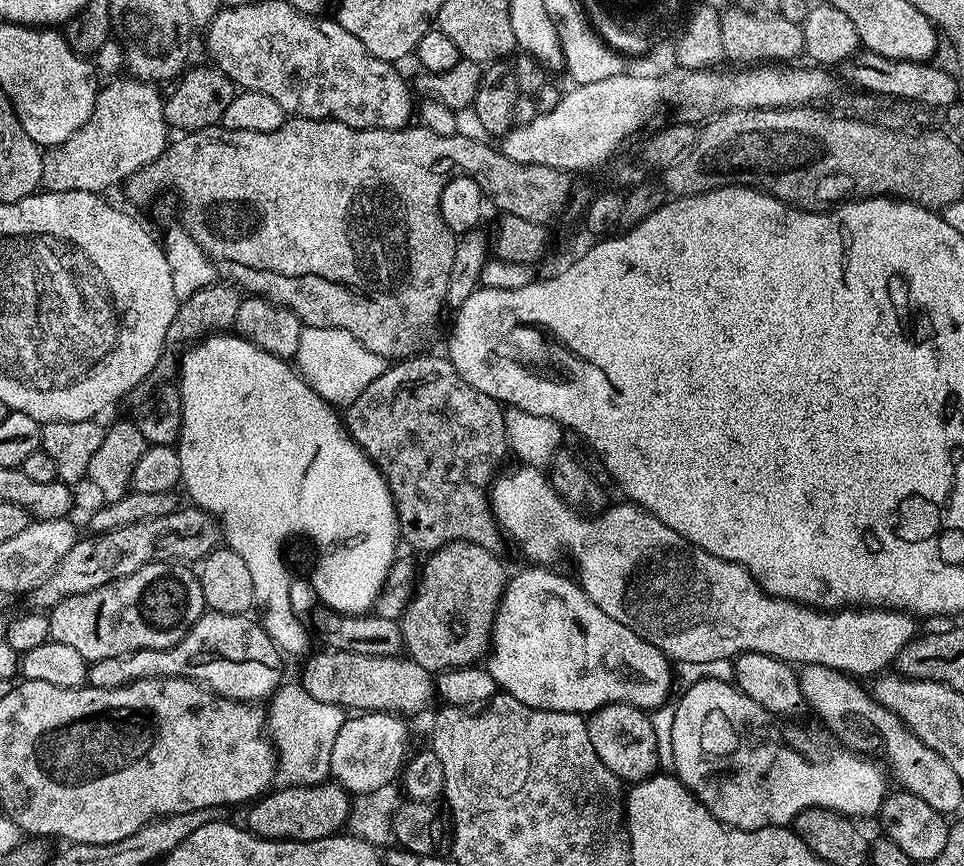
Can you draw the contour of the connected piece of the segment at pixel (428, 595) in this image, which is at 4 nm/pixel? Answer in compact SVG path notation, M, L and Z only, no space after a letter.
M459 540L442 546L418 568L412 600L400 615L404 652L418 666L439 674L451 668L470 668L485 659L492 639L492 619L510 572L491 548Z

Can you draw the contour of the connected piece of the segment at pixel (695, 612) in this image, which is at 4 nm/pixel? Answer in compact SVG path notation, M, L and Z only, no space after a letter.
M527 466L515 467L510 469L509 472L507 470L501 471L490 485L492 515L495 516L497 525L502 529L503 535L507 539L509 536L516 543L517 550L524 552L528 562L536 566L551 565L553 563L551 560L559 558L560 548L565 548L572 555L573 562L576 563L575 579L578 581L580 589L590 598L590 602L594 602L594 606L598 606L598 610L610 614L610 618L614 618L614 622L622 622L622 626L634 630L634 634L638 634L646 642L653 644L659 652L664 653L668 657L669 661L675 663L713 662L715 659L732 660L743 652L757 652L758 654L770 655L776 659L784 660L785 663L793 666L821 664L839 672L847 672L853 678L865 678L864 676L872 678L877 674L883 673L887 669L884 667L887 664L889 667L895 661L897 654L917 635L917 617L903 610L895 608L869 608L867 606L849 606L835 610L821 610L819 608L810 608L806 604L796 604L793 600L783 600L777 596L772 596L769 592L763 592L760 589L760 583L741 564L731 564L714 554L703 552L701 548L696 548L686 538L682 538L682 534L670 530L670 526L658 522L658 518L654 518L650 513L644 511L643 508L639 508L637 504L631 502L623 502L624 504L609 503L604 511L599 514L581 514L573 510L553 490L547 475L541 469L529 468Z

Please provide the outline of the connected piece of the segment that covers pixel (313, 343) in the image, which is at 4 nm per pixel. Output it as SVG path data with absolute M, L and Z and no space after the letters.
M322 326L304 327L302 338L298 338L298 354L294 357L294 364L306 383L333 406L353 404L358 394L362 394L362 390L366 390L374 378L381 376L386 367L384 357L366 350L366 346L360 344L354 334Z

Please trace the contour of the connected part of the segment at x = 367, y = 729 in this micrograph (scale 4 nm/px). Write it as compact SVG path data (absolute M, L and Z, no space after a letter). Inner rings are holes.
M362 712L345 719L334 750L330 753L331 779L353 797L393 783L401 775L409 755L408 728L399 715L390 712ZM404 723L404 724L403 724ZM396 776L396 777L395 777Z

